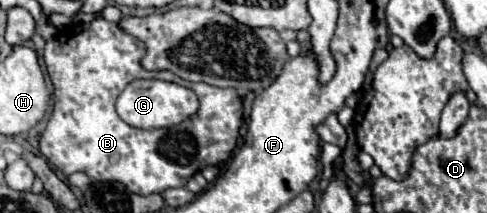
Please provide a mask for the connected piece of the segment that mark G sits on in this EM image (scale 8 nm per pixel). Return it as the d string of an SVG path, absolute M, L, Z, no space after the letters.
M133 80L117 98L117 114L121 116L121 120L125 120L129 126L143 130L177 126L183 120L195 118L197 112L199 112L199 98L195 92L179 84L161 80Z

